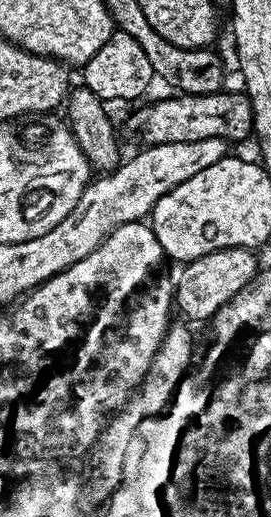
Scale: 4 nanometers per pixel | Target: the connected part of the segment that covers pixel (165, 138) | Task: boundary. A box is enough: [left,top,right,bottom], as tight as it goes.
[130,91,254,145]

